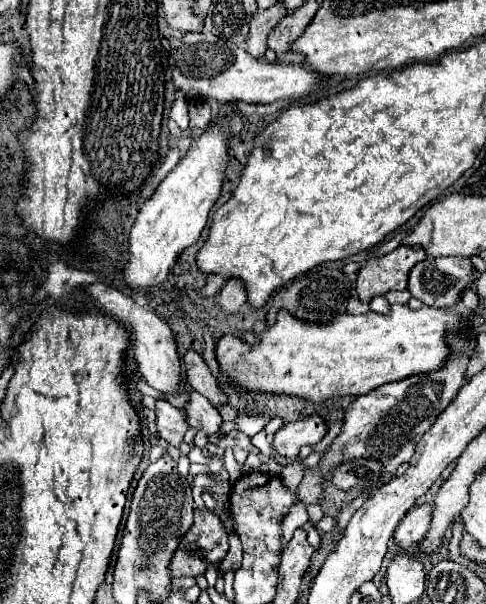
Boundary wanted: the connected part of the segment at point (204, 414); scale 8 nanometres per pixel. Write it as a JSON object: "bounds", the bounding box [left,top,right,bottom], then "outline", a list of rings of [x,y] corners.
{"bounds":[184,391,222,435],"outline":[[[186,391],[186,393],[188,393],[188,403],[184,407],[184,413],[186,413],[186,421],[190,423],[190,427],[204,429],[206,435],[218,433],[222,417],[216,411],[216,407],[212,407],[212,403],[196,391]]]}

